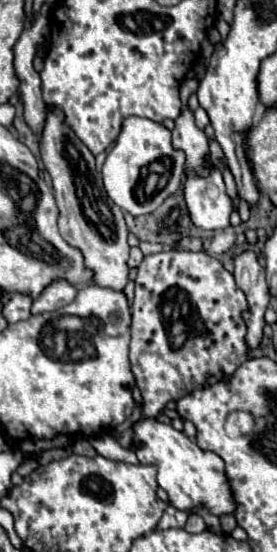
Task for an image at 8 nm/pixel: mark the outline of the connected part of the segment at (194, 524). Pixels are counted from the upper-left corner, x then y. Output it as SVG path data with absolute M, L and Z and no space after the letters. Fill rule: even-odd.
M189 514L187 524L185 524L185 530L191 532L191 534L199 534L199 532L207 530L207 526L205 526L205 522L203 522L203 518L199 514Z

